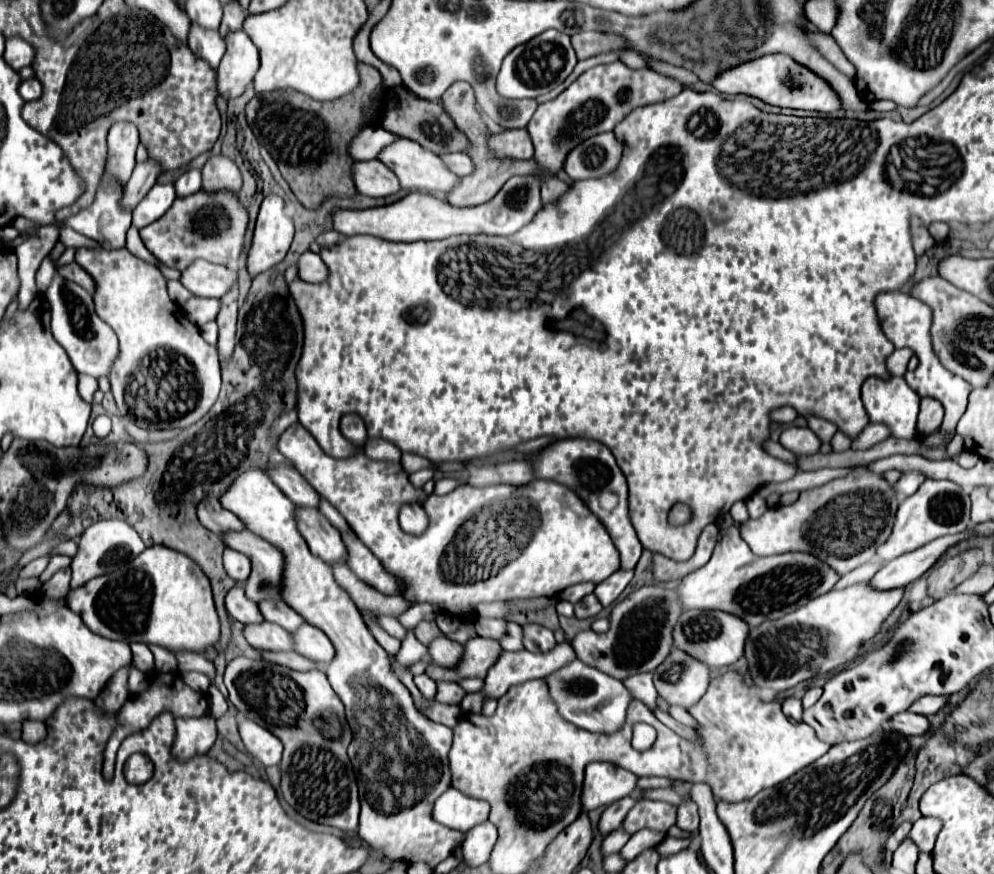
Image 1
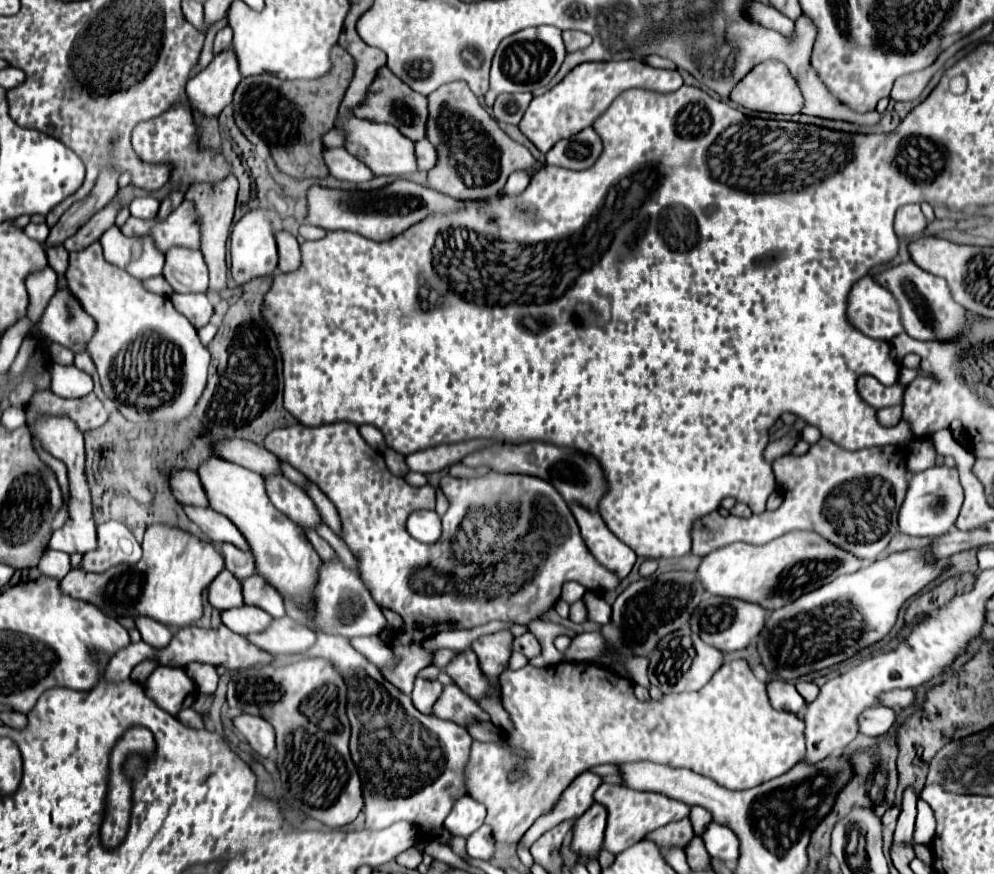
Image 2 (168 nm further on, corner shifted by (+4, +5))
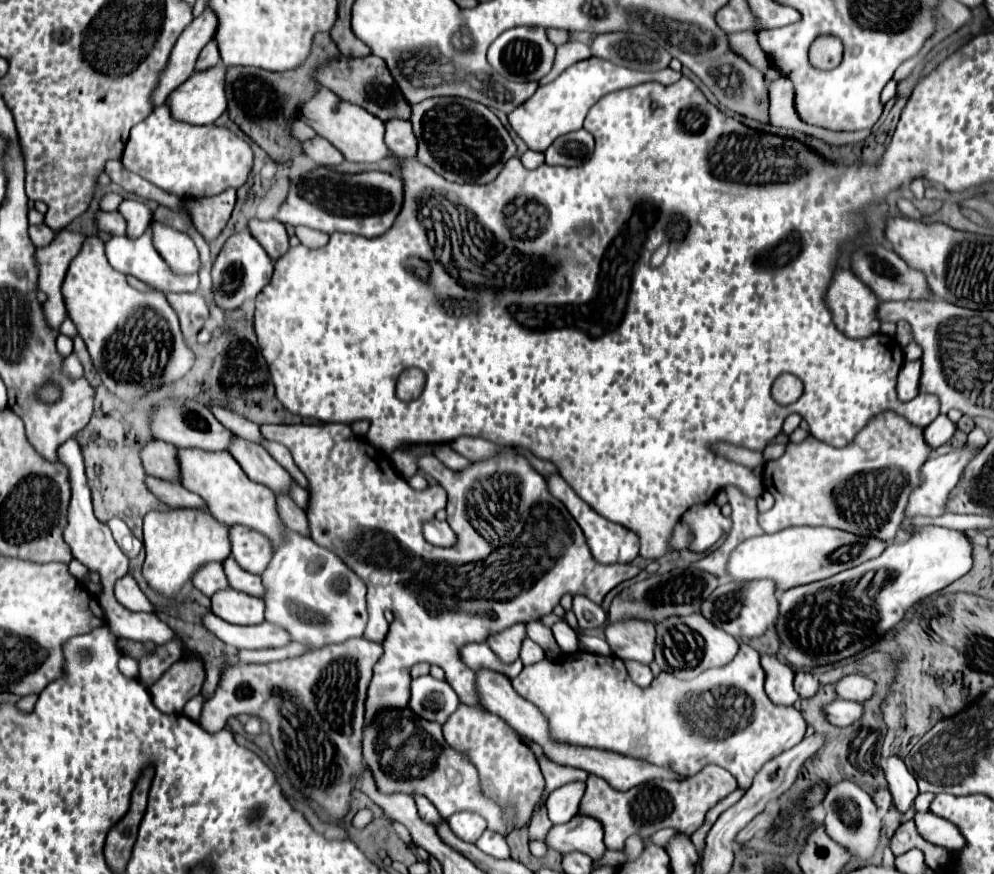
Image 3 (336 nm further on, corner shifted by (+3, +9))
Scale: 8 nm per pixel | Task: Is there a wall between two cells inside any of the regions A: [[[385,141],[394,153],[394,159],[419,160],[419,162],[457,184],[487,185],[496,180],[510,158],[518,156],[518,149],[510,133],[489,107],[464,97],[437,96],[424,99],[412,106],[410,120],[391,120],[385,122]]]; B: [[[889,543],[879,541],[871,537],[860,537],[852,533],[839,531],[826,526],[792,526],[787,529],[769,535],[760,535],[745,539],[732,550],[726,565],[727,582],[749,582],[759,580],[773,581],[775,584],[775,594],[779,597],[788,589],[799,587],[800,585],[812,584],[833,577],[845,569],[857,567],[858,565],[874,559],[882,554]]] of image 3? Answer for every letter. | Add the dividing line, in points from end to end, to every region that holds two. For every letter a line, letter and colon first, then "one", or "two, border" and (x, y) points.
A: two, border (410, 120), (409, 123), (417, 140), (417, 159)
B: one

